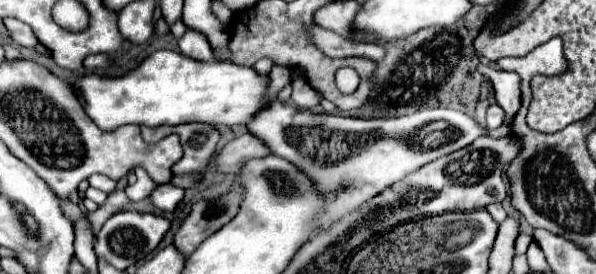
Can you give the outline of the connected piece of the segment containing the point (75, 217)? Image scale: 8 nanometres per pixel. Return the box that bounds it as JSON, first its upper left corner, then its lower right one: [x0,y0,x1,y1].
[58,198,84,224]

